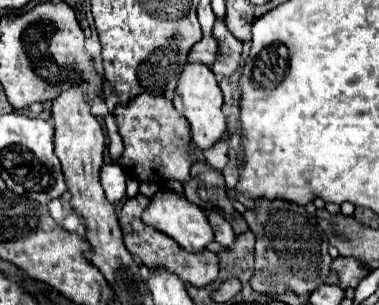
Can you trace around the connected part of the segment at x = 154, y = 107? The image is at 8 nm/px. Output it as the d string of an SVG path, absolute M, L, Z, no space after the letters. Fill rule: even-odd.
M139 94L126 106L117 105L114 118L124 142L122 166L140 176L140 182L156 180L156 176L162 176L160 180L176 178L184 182L190 178L192 164L204 158L202 150L192 144L188 120L163 95Z

